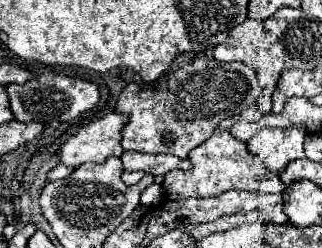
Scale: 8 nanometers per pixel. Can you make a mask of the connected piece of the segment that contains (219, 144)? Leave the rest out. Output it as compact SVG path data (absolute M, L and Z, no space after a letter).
M215 129L213 135L207 139L207 143L201 143L195 147L189 155L191 169L187 171L169 171L163 181L163 191L165 197L175 201L175 199L189 199L189 197L217 197L229 189L243 189L243 191L253 191L259 195L269 195L269 193L283 193L285 183L267 171L263 167L263 159L257 155L251 155L247 145L239 139L235 139L227 129Z

